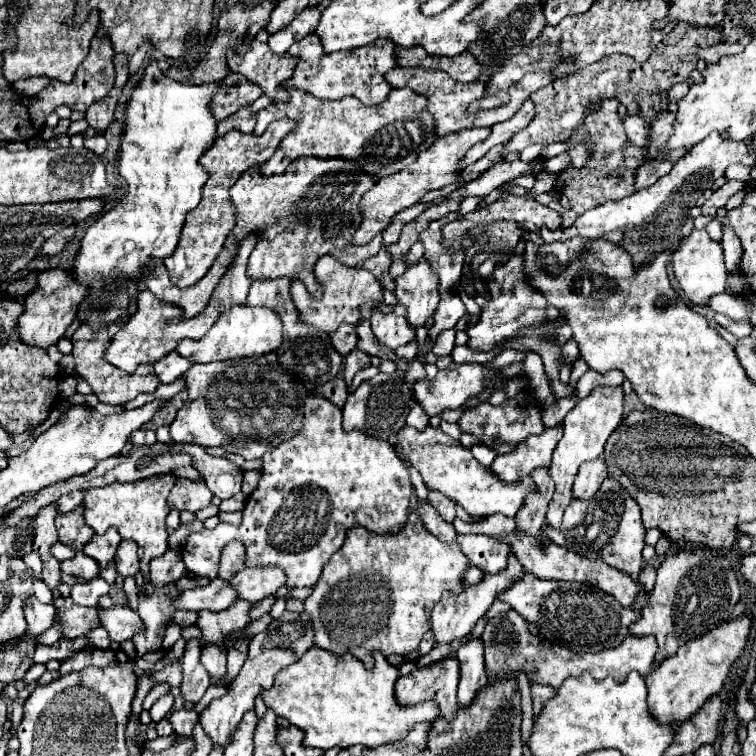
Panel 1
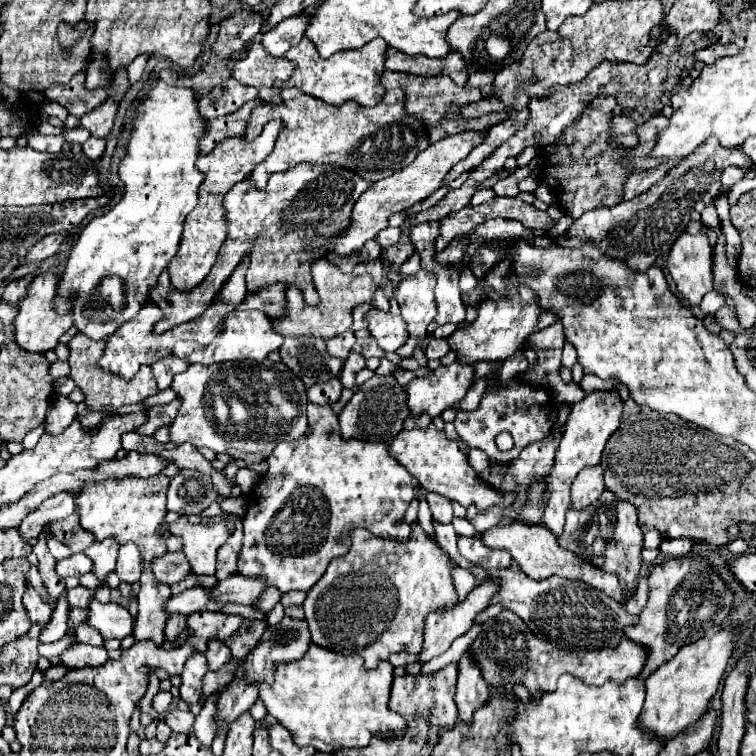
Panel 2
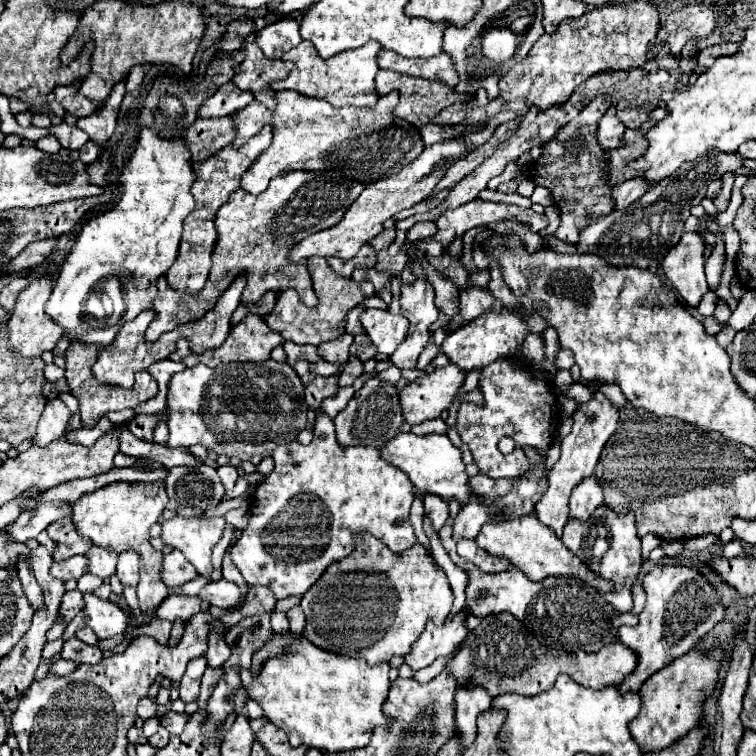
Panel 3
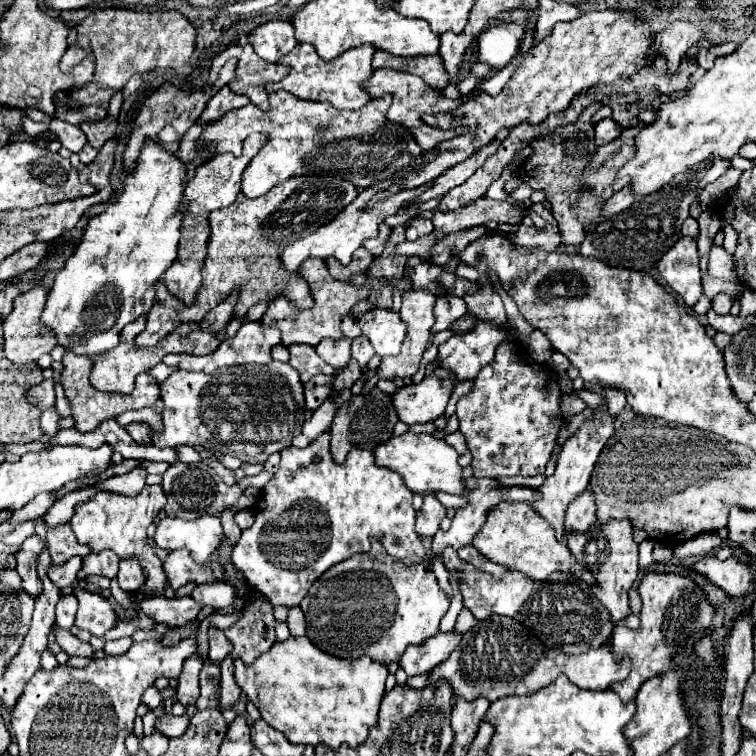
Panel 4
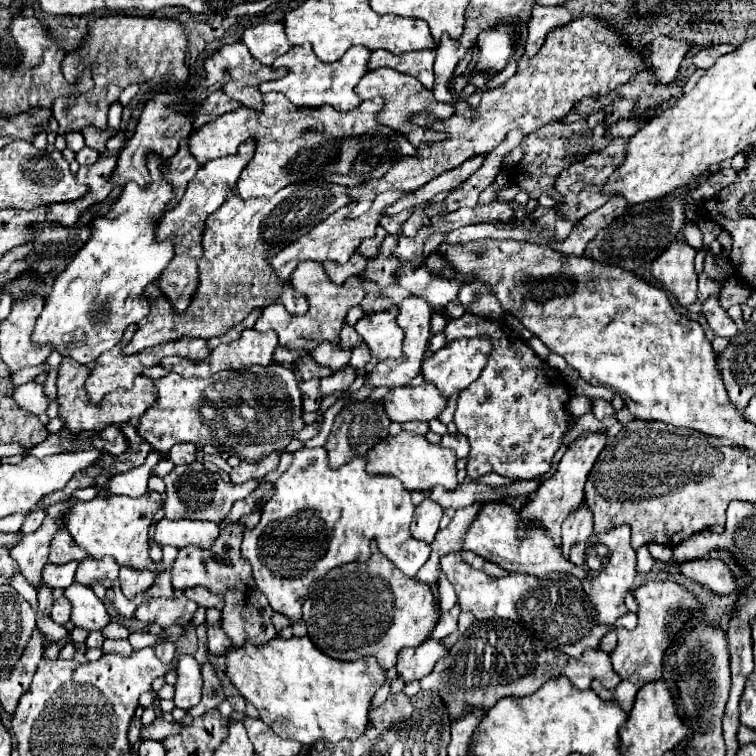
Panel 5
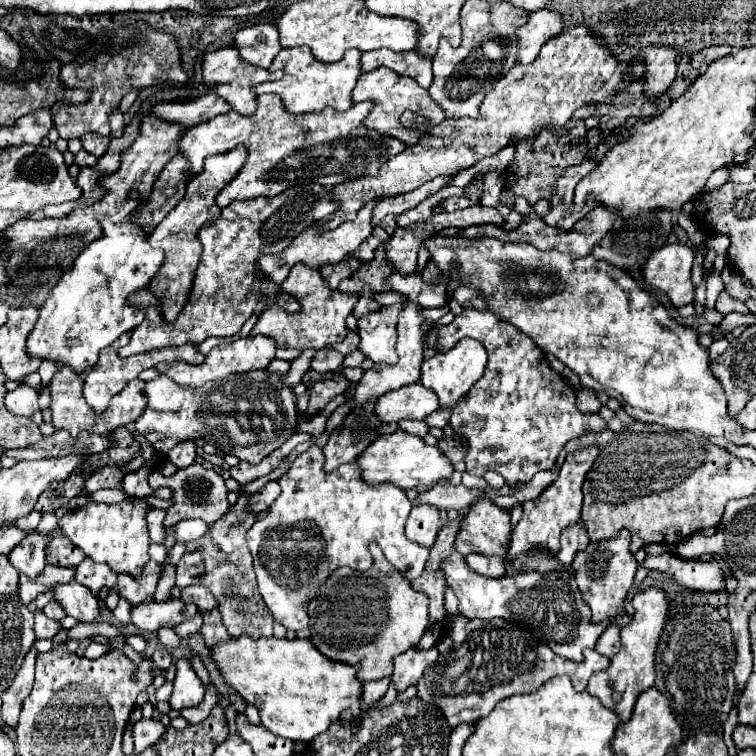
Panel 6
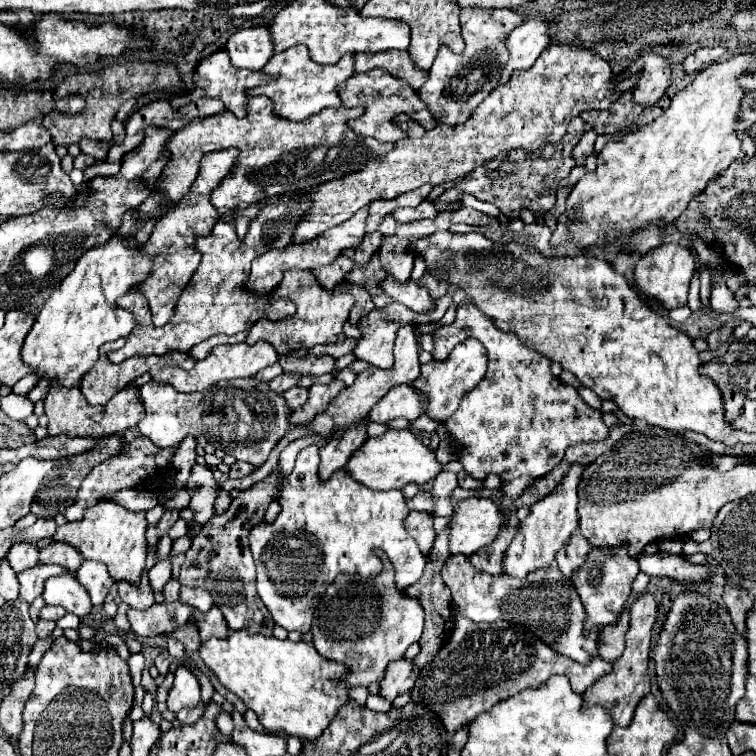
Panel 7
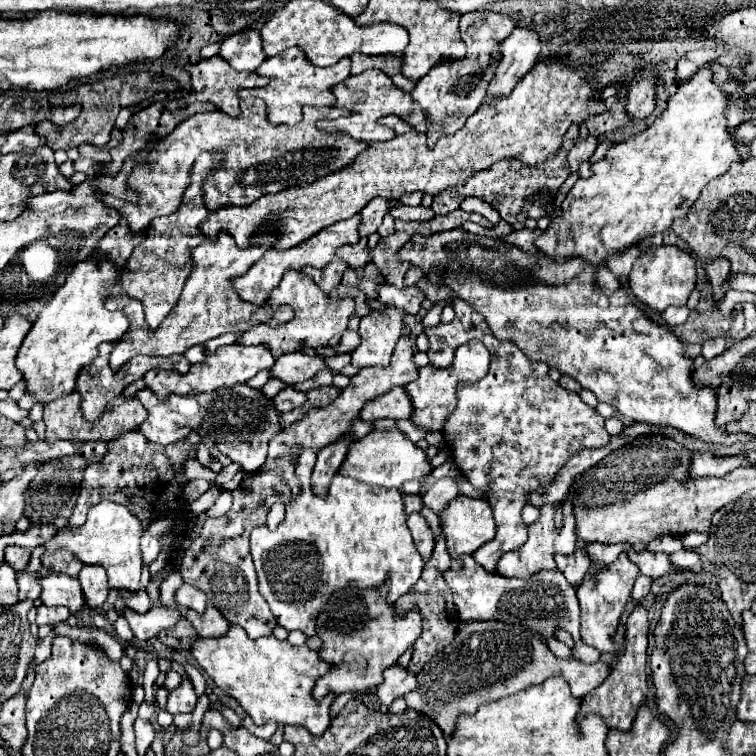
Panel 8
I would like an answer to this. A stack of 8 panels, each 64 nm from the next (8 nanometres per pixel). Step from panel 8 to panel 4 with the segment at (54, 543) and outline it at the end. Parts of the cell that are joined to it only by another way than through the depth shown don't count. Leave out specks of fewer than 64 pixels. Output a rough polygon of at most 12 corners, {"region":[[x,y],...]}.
{"region":[[160,484],[140,494],[96,492],[70,526],[92,552],[136,558],[140,592],[164,594],[148,526],[166,506]]}

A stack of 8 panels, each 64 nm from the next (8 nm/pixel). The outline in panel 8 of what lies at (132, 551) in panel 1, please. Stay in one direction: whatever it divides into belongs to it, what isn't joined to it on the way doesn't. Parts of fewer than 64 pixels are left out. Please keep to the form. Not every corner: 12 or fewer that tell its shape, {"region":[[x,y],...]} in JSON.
{"region":[[142,588],[138,592],[122,590],[120,596],[126,608],[134,612],[148,612],[150,598]]}

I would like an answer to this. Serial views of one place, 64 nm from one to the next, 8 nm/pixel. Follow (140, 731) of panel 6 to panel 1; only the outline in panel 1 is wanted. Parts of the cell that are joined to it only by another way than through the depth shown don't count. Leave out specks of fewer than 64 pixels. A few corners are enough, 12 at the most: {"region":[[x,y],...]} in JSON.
{"region":[[194,710],[172,712],[170,724],[180,736],[192,736],[198,714]]}

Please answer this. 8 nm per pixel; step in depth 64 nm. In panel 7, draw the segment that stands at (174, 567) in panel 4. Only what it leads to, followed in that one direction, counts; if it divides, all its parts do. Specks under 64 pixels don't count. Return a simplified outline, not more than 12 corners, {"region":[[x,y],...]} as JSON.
{"region":[[254,484],[204,524],[178,582],[204,586],[230,630],[270,636],[248,530],[282,488]]}

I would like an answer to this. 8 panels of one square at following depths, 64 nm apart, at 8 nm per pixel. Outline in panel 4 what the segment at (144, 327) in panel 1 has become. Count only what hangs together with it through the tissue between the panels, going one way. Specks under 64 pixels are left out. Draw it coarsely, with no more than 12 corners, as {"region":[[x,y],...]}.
{"region":[[140,316],[120,332],[120,344],[94,362],[90,382],[104,392],[132,392],[134,378],[152,368],[152,348],[134,338]]}

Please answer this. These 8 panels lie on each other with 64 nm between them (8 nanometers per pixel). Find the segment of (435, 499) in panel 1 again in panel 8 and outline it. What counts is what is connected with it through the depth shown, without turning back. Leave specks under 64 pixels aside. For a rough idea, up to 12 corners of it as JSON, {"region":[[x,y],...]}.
{"region":[[420,512],[408,516],[408,528],[420,556],[428,560],[434,548],[426,518]]}

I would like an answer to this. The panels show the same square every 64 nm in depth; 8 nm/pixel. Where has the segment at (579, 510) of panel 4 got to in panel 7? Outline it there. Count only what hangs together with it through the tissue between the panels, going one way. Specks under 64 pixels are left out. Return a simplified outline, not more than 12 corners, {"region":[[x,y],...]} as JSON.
{"region":[[574,532],[556,554],[562,574],[572,576],[590,550],[588,540]]}

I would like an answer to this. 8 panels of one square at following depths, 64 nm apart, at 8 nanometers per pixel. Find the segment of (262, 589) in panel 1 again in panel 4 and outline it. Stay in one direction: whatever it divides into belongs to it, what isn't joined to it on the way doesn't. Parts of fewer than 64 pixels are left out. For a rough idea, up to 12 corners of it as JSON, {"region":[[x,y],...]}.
{"region":[[228,582],[198,584],[194,600],[224,610],[236,592]]}

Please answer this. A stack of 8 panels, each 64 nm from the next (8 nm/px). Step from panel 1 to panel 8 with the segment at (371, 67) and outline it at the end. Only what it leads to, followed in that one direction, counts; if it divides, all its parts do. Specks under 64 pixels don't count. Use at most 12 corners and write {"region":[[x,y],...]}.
{"region":[[298,46],[258,70],[270,84],[240,90],[266,100],[272,124],[298,124],[304,106],[334,106],[350,58],[318,68]]}

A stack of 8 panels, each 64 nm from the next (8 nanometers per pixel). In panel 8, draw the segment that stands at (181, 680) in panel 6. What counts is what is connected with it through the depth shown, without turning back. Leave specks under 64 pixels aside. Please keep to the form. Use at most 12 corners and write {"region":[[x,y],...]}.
{"region":[[190,676],[168,694],[170,714],[192,712],[198,696]]}

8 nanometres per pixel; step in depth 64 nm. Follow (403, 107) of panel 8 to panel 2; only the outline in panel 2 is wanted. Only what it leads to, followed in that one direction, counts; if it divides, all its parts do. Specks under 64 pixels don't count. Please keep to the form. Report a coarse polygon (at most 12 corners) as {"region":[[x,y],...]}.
{"region":[[384,70],[386,90],[398,84],[408,114],[432,130],[448,112],[454,84],[446,76]]}

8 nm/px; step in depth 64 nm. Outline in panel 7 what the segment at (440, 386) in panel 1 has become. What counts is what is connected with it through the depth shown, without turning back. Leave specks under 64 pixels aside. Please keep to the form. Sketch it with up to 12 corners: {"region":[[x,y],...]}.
{"region":[[414,386],[392,388],[370,412],[372,422],[416,420],[428,396]]}

